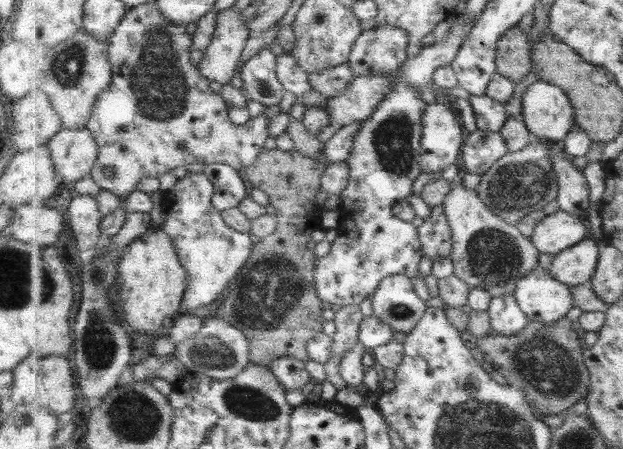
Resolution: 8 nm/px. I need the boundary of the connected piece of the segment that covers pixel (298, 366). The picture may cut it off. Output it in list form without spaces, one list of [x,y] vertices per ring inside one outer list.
[[[291,356],[281,357],[270,365],[270,370],[277,377],[278,381],[291,390],[305,390],[313,383],[313,379],[309,377],[305,363]]]

